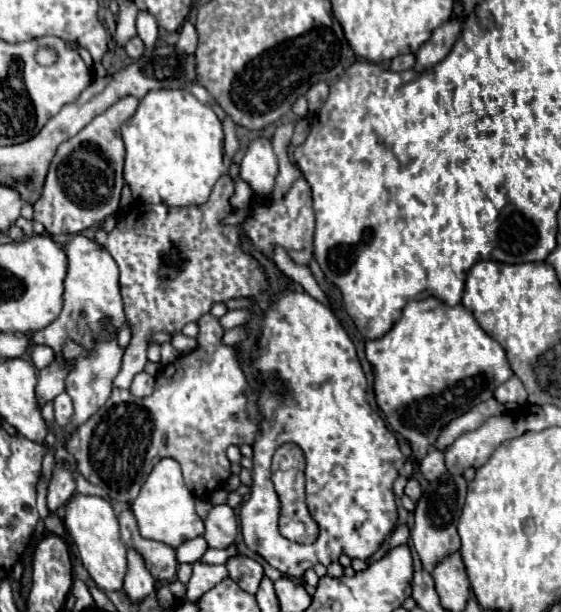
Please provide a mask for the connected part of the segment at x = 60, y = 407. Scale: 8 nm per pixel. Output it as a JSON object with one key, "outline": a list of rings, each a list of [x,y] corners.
{"outline":[[[61,393],[53,399],[53,407],[55,407],[55,425],[57,427],[65,427],[65,421],[69,421],[69,417],[73,415],[73,403],[71,397],[67,393]]]}

